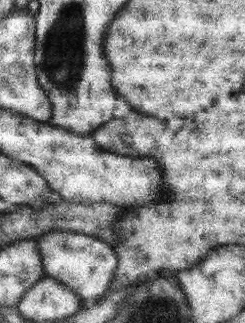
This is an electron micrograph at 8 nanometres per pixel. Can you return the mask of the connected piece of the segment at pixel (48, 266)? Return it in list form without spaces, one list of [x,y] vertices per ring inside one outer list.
[[[51,230],[35,238],[44,274],[60,281],[80,299],[93,300],[107,292],[117,258],[110,245],[98,238],[68,230]]]

